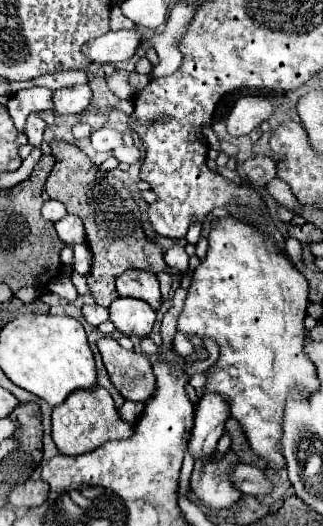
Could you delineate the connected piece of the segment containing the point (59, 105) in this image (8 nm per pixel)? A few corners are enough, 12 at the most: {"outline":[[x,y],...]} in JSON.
{"outline":[[89,85],[53,91],[53,115],[75,115],[91,101]]}

